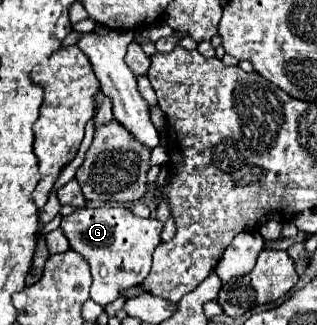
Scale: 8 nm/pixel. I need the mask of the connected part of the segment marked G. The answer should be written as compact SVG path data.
M83 207L61 219L61 229L71 243L71 249L81 253L93 275L91 299L105 307L115 301L123 289L141 285L145 275L151 269L151 255L155 247L161 243L161 221L155 217L141 219L133 215L127 207Z

